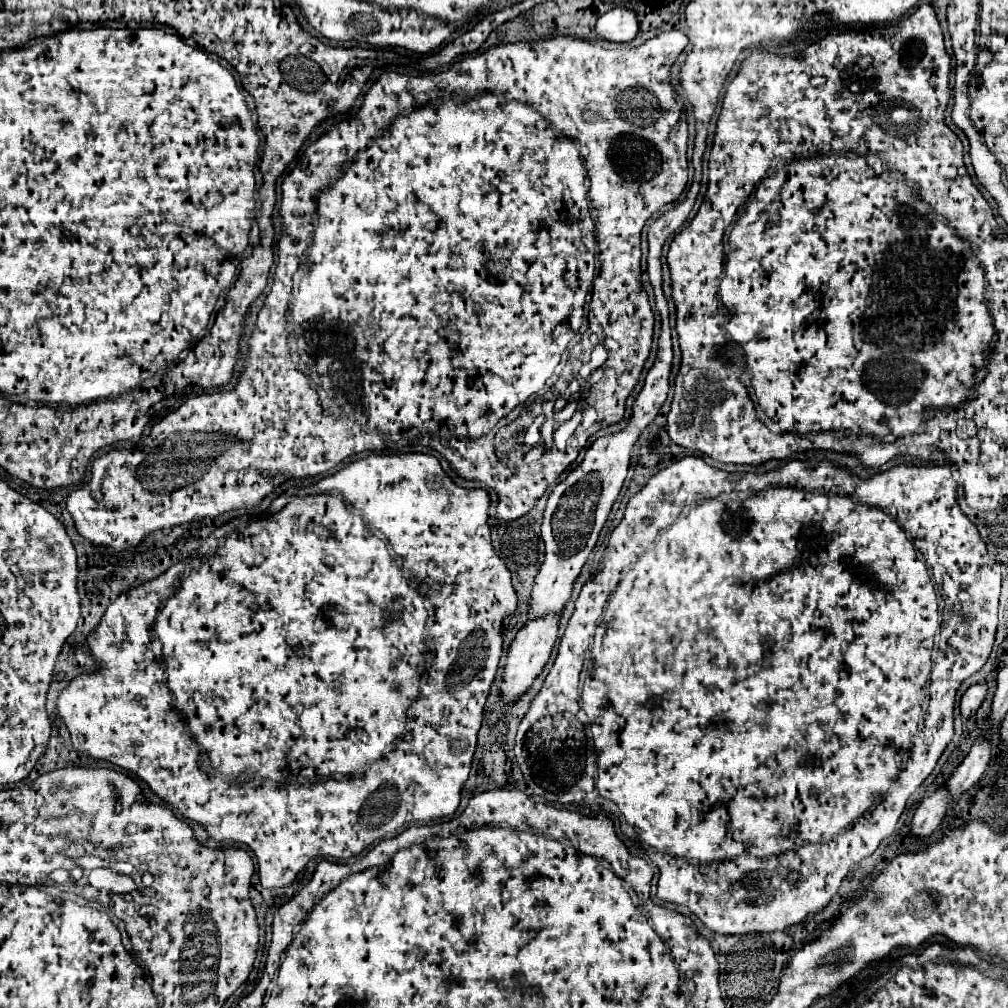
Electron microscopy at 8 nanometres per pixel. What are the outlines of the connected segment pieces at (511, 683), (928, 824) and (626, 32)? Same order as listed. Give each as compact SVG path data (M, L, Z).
M546 614L546 618L534 618L528 620L516 634L510 650L508 650L508 660L506 660L506 670L504 670L504 682L502 682L502 700L512 704L518 700L520 694L524 694L530 684L534 682L534 678L542 672L542 668L546 666L548 658L550 658L550 650L556 642L558 636L558 624L560 624L562 614L558 614L558 618L550 618Z
M938 788L932 796L922 800L922 804L916 808L912 826L910 826L910 836L914 836L914 838L930 836L938 828L942 818L946 816L946 808L948 808L946 790Z
M618 6L606 12L596 22L596 34L608 42L632 42L638 32L638 18L634 10Z

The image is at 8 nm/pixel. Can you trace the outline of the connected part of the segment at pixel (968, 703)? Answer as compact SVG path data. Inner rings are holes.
M974 684L970 686L964 694L962 694L962 700L960 700L960 714L964 718L970 718L982 704L984 696L986 696L986 690L988 686L986 684Z

